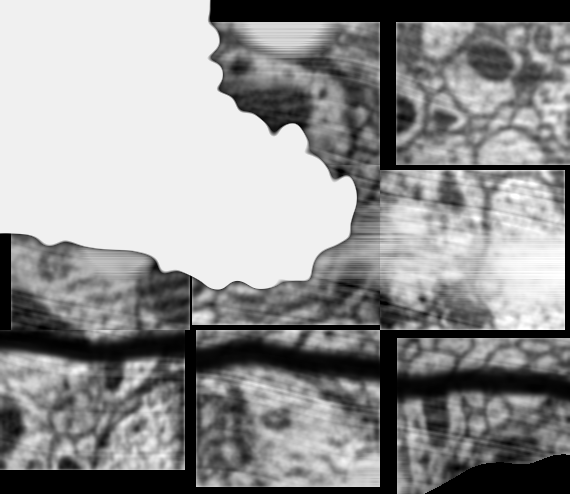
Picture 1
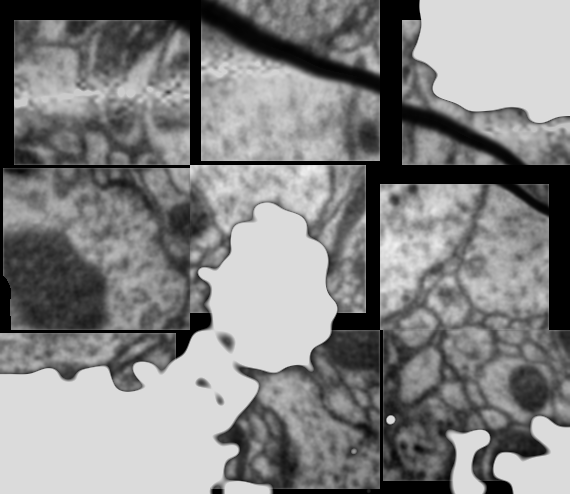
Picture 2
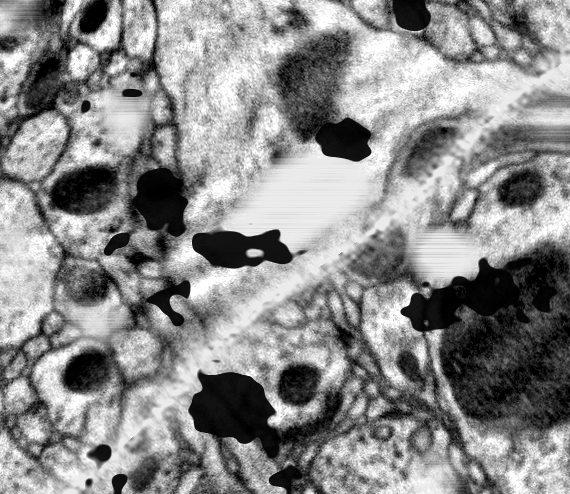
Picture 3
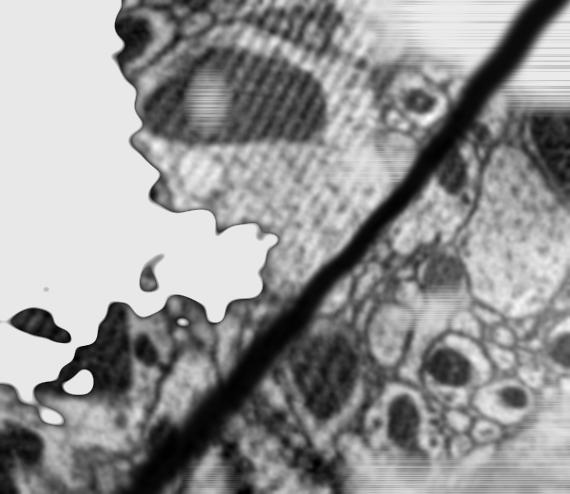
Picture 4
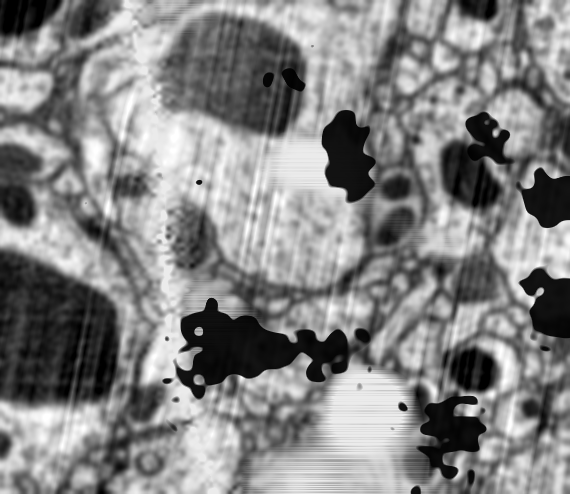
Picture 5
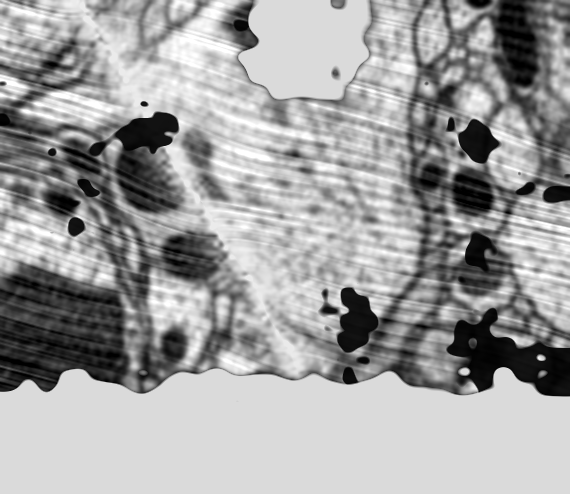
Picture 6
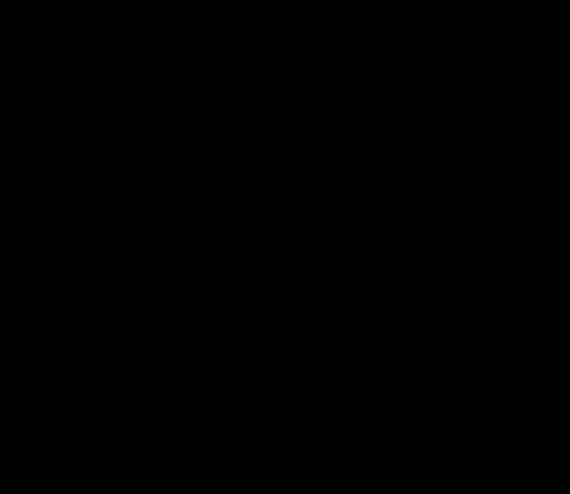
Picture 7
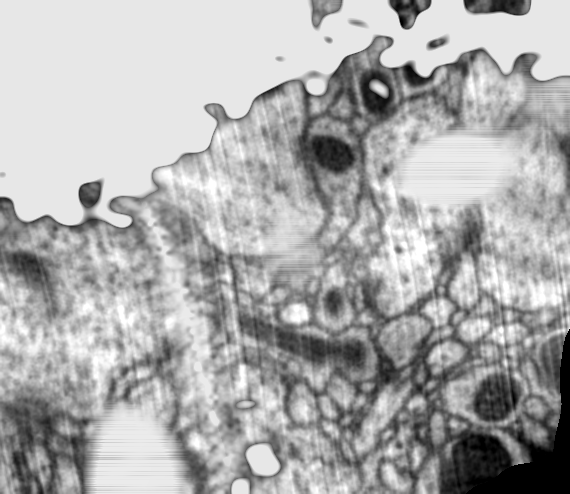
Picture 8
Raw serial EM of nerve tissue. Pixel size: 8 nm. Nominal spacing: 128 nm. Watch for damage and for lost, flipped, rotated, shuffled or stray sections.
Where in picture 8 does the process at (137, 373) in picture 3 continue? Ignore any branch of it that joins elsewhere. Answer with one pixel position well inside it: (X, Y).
(400, 340)

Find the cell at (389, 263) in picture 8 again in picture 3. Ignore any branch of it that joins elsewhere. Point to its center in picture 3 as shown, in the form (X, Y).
(82, 200)

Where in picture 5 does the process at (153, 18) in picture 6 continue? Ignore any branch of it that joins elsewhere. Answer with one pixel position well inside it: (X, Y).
(167, 3)

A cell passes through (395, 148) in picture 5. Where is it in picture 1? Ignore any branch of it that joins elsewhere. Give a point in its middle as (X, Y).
(361, 170)

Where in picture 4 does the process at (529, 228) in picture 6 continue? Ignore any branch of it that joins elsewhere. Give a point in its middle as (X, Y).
(514, 249)

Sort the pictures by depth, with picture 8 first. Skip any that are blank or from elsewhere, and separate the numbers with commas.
8, 2, 1, 4, 5, 3, 6

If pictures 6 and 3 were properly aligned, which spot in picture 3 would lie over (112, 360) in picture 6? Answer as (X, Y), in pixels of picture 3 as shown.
(459, 370)

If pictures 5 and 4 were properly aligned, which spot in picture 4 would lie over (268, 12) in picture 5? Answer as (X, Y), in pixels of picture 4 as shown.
(286, 48)

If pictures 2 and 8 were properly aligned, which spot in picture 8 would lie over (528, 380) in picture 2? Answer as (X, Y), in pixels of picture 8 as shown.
(501, 393)

